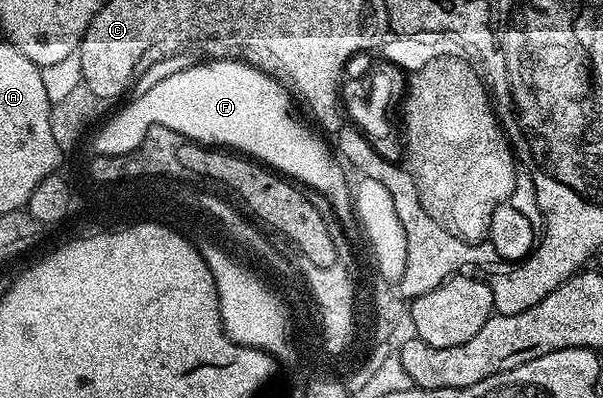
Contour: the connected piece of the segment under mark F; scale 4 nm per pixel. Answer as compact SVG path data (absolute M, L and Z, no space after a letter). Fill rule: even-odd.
M211 60L179 74L171 74L171 78L163 78L163 82L151 86L147 94L135 98L135 102L124 104L105 120L110 119L98 130L97 137L93 140L93 152L98 156L127 155L139 146L150 126L167 126L180 133L186 141L200 142L206 146L224 146L256 158L260 163L284 174L290 181L325 196L342 226L346 230L357 228L359 221L354 211L354 193L351 191L350 181L345 181L346 169L339 163L331 148L329 153L328 146L316 136L318 133L293 113L290 93L285 93L267 73L260 72L251 65L252 63L240 60Z

